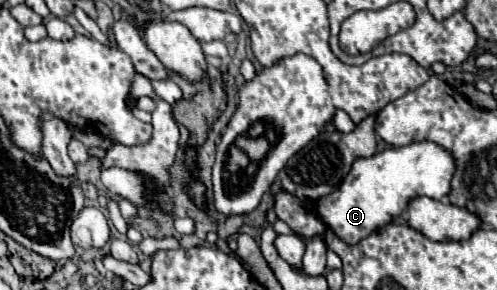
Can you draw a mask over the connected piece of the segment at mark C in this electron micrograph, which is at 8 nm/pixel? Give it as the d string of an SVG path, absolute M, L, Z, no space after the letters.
M432 141L390 147L368 159L356 159L340 189L326 197L318 197L312 203L312 211L328 229L336 233L338 239L346 241L348 245L356 245L362 241L362 237L378 233L382 225L388 225L394 217L402 215L414 197L426 195L430 199L442 199L448 195L452 175L452 155Z

